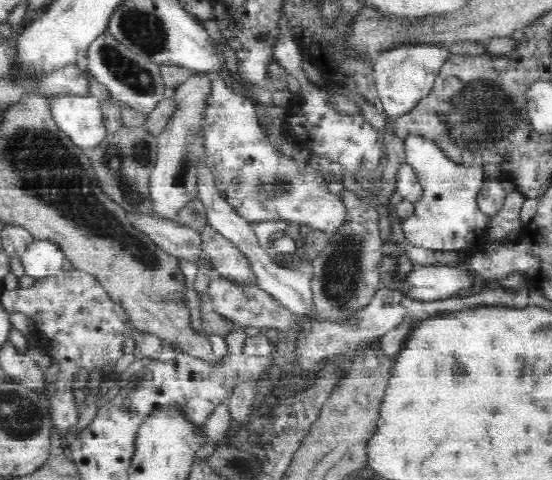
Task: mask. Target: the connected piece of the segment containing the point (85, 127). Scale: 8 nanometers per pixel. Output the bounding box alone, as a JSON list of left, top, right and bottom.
[52,94,109,149]

